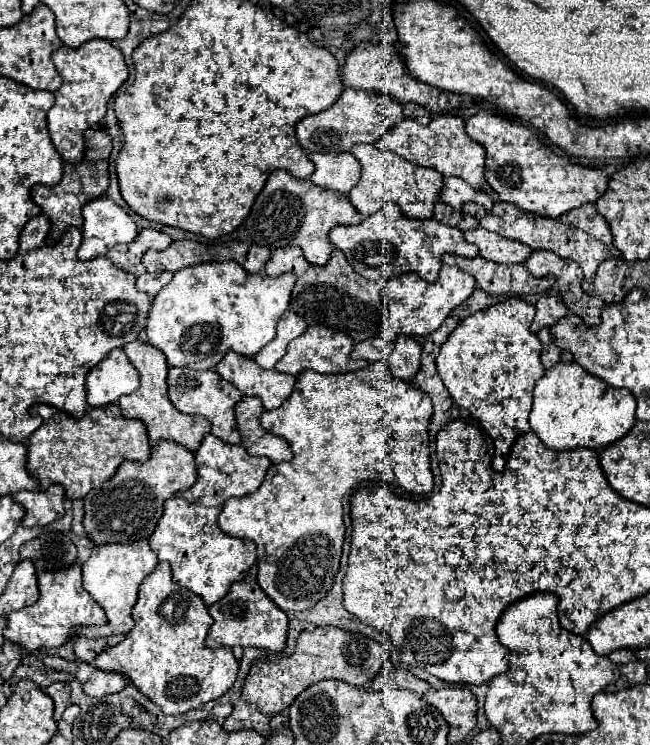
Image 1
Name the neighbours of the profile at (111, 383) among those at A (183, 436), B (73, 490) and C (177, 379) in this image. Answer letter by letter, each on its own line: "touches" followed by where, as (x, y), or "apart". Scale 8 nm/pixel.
A: touches (137, 372)
B: touches (103, 406)
C: apart

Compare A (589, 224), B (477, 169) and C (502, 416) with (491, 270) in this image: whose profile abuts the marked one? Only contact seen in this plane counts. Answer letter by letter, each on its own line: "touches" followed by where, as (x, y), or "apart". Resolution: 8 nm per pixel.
A: apart
B: apart
C: touches (516, 296)

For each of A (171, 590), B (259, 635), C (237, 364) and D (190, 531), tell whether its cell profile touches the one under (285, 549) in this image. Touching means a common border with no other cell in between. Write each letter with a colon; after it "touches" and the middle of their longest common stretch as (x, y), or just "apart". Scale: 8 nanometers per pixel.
A: apart
B: touches (267, 594)
C: touches (286, 398)
D: touches (241, 496)

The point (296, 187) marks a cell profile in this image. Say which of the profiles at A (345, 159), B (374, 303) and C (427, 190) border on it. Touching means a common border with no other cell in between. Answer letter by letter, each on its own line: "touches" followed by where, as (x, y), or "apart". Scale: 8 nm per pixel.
A: touches (326, 188)
B: touches (304, 256)
C: touches (353, 206)

